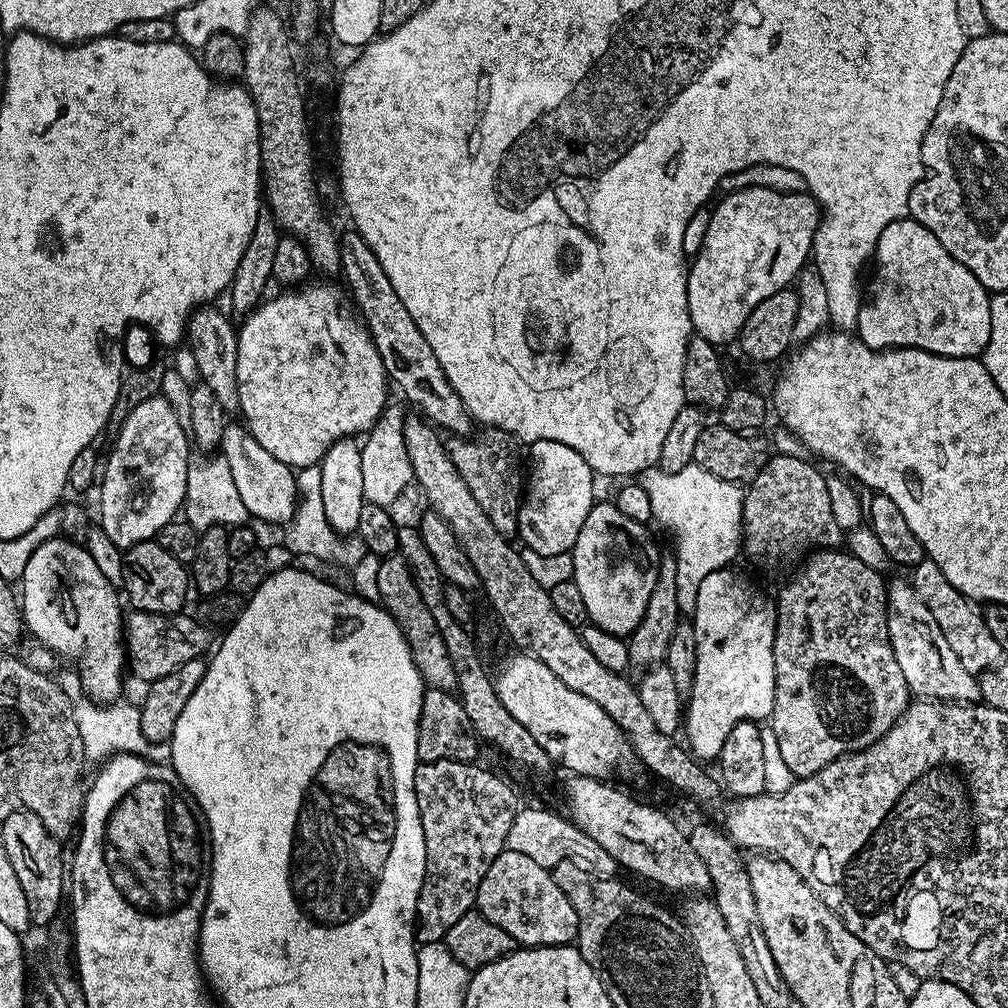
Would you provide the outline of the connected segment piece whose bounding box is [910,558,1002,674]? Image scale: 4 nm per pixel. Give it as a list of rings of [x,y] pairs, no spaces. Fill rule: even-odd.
[[[924,559],[922,563],[915,565],[911,572],[912,587],[916,589],[922,602],[926,602],[926,610],[934,614],[934,622],[942,626],[942,634],[946,634],[946,642],[950,642],[954,654],[958,654],[962,666],[966,666],[966,670],[973,674],[995,668],[1002,659],[1000,644],[994,642],[994,634],[990,634],[981,609],[954,586],[950,586],[950,582],[946,582],[946,574],[942,574],[942,570],[938,570],[938,566],[932,560]]]

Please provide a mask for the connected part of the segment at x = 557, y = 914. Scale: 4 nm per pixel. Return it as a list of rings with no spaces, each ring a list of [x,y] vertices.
[[[505,850],[498,854],[498,858],[494,858],[494,862],[490,862],[490,870],[486,870],[486,878],[482,878],[478,886],[476,908],[486,918],[490,918],[494,926],[502,926],[502,930],[506,930],[506,934],[510,934],[517,945],[526,948],[568,946],[575,941],[578,934],[578,914],[570,898],[566,898],[566,894],[558,890],[558,882],[554,882],[551,871],[538,866],[538,862],[531,858],[526,858],[526,854]]]

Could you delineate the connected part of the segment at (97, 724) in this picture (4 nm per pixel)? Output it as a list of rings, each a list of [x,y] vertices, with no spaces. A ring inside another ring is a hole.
[[[91,698],[77,699],[74,703],[74,722],[78,722],[78,734],[82,734],[84,755],[89,761],[103,762],[117,754],[141,756],[155,764],[167,764],[172,758],[172,745],[152,744],[142,734],[140,709],[133,704],[97,702]]]

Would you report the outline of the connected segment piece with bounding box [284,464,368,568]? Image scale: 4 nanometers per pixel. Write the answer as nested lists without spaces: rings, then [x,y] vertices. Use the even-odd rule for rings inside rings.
[[[319,465],[302,468],[296,474],[299,502],[296,513],[285,529],[284,538],[287,548],[302,556],[310,556],[324,562],[332,562],[340,566],[352,568],[358,565],[368,551],[365,544],[357,536],[345,536],[333,530],[329,518],[323,508],[321,470]]]

